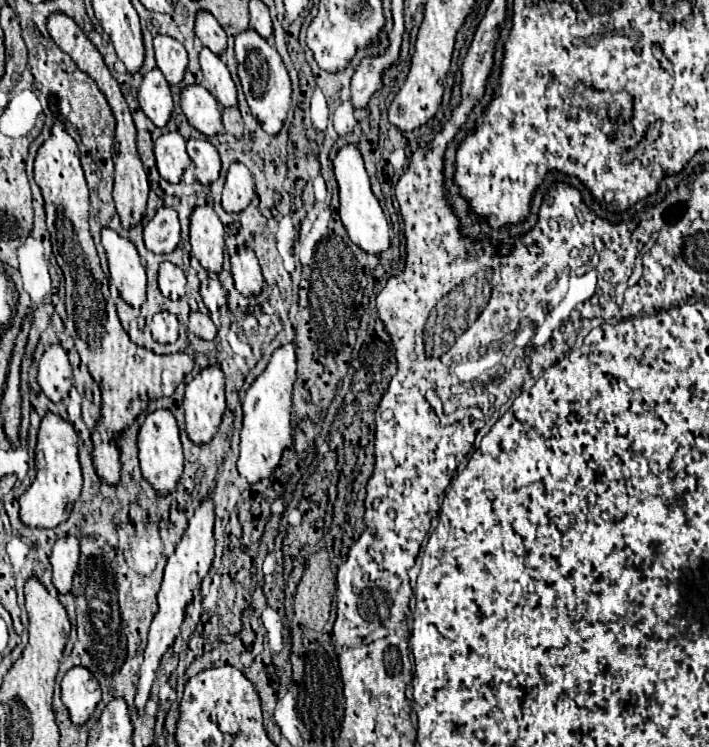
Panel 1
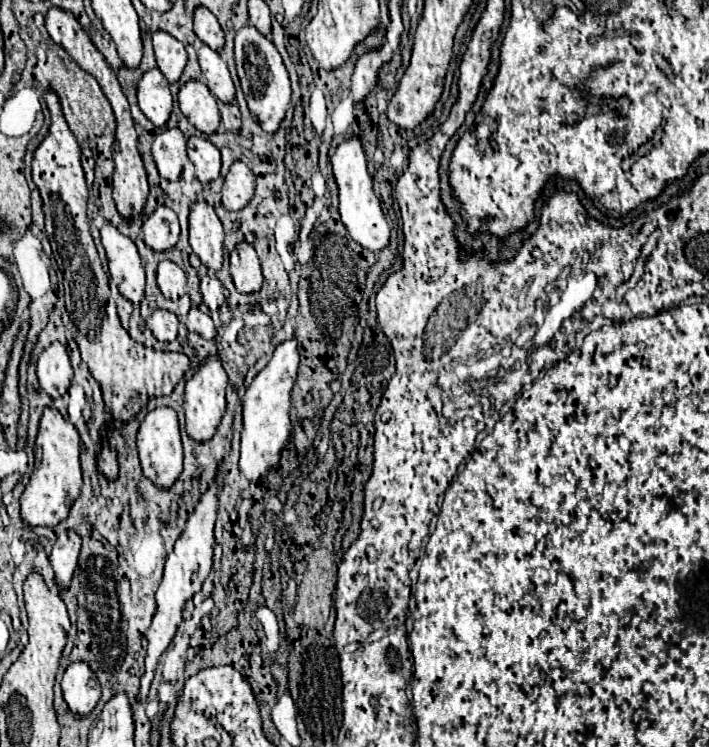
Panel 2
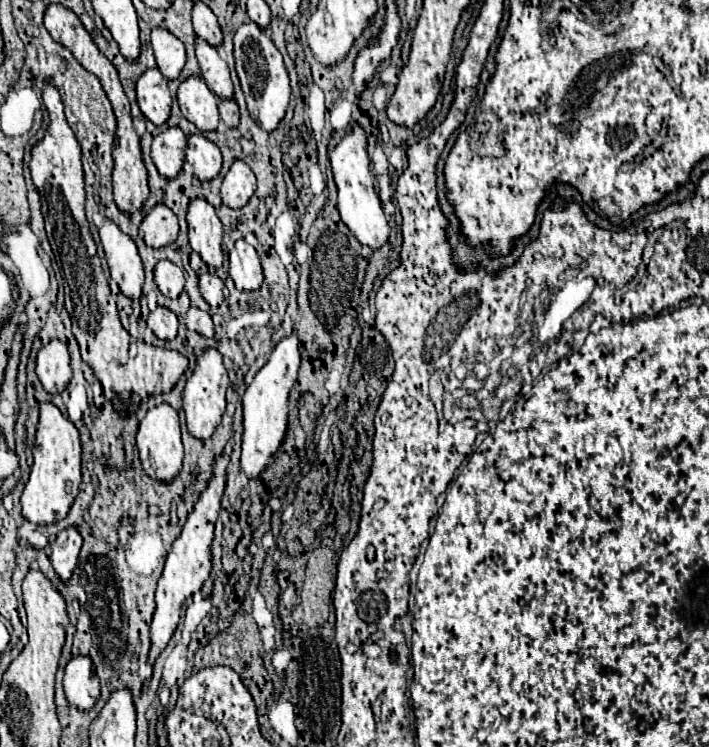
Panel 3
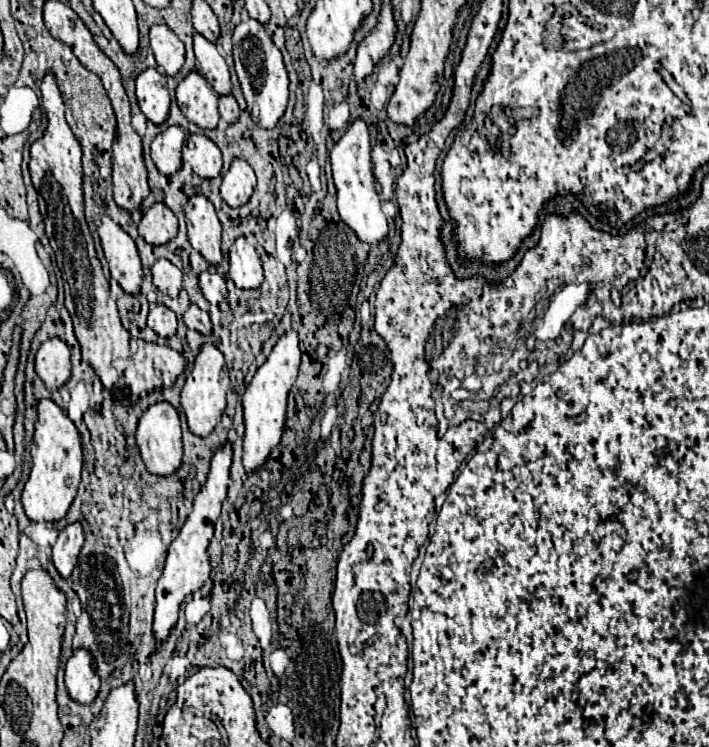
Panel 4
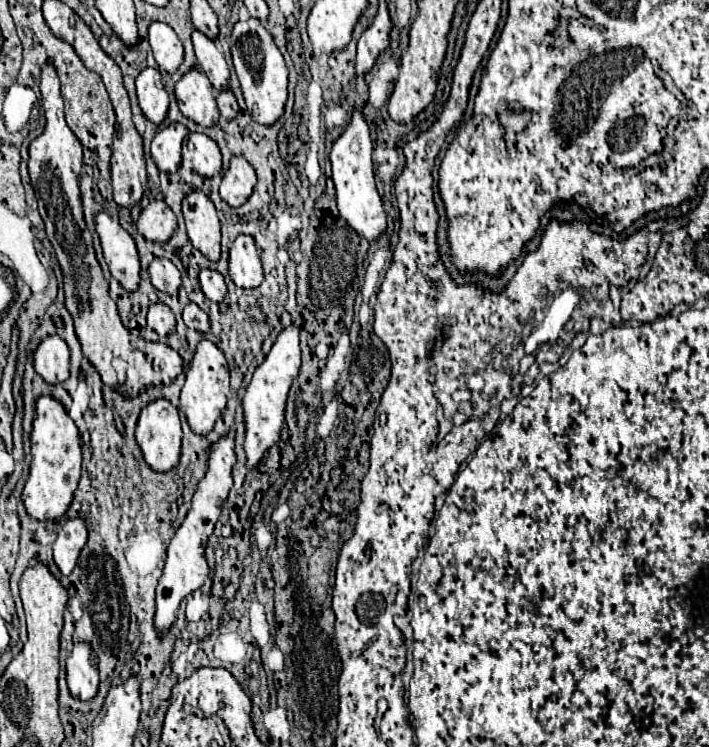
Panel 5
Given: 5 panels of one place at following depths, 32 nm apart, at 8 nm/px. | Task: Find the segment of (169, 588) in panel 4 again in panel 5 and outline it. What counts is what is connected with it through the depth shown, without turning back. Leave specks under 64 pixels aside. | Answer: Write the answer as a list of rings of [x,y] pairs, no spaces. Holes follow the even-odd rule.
[[[224,434],[216,444],[208,446],[208,462],[206,462],[206,476],[200,480],[194,496],[192,496],[192,506],[172,536],[172,542],[168,546],[168,558],[164,566],[164,574],[158,582],[156,588],[156,628],[160,632],[168,630],[172,622],[176,620],[178,606],[182,598],[194,590],[198,590],[204,580],[208,578],[208,562],[204,556],[204,546],[208,536],[214,530],[214,524],[220,516],[222,502],[228,498],[228,492],[232,488],[232,470],[236,466],[236,448],[234,448],[234,438],[230,434]]]

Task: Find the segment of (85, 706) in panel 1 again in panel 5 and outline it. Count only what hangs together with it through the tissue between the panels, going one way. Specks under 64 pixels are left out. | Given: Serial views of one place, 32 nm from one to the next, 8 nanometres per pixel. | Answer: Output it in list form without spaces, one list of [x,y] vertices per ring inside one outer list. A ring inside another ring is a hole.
[[[74,642],[66,660],[68,688],[80,700],[90,700],[98,692],[98,662],[88,642]]]

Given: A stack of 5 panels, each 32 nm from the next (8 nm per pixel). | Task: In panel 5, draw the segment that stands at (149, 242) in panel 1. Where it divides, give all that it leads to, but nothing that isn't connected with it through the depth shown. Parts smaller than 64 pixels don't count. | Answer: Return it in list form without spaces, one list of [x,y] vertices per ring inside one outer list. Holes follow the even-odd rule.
[[[152,200],[136,220],[138,232],[152,242],[166,242],[176,230],[176,216],[164,200]]]

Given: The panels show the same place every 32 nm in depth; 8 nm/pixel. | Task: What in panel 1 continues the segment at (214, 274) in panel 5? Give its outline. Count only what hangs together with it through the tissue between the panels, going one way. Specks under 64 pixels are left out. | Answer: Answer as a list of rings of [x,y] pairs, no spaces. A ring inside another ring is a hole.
[[[208,276],[202,280],[200,294],[202,294],[202,300],[210,312],[216,312],[220,306],[226,304],[226,290],[214,276]]]

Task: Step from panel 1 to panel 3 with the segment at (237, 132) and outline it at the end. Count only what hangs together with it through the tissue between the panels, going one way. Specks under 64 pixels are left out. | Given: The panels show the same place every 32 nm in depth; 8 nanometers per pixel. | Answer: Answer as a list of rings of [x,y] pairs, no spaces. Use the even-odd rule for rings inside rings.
[[[234,98],[220,100],[220,102],[218,102],[218,110],[220,110],[220,118],[224,120],[224,124],[226,124],[228,128],[238,126],[240,110],[238,110],[238,104],[236,104],[236,100],[234,100]]]

